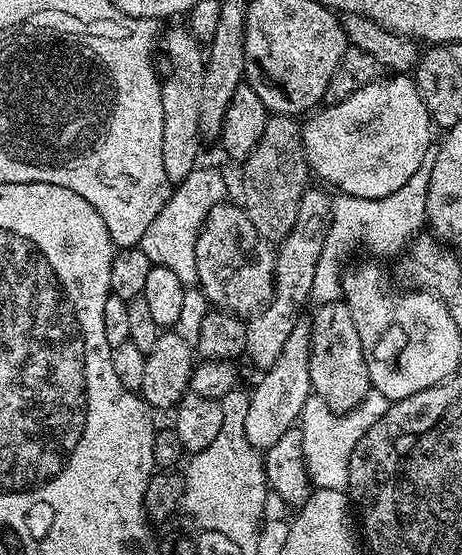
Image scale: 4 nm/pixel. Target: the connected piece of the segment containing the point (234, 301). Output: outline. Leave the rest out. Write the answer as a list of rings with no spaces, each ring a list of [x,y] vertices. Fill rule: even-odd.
[[[223,203],[212,207],[203,223],[198,238],[194,244],[194,258],[198,272],[197,288],[201,289],[206,300],[215,309],[222,309],[226,313],[235,313],[237,317],[249,319],[269,303],[274,294],[274,254],[271,242],[266,241],[252,227],[252,219],[242,210],[241,204]]]

